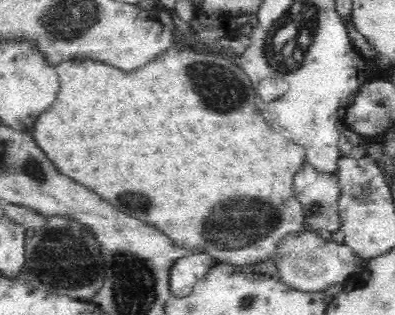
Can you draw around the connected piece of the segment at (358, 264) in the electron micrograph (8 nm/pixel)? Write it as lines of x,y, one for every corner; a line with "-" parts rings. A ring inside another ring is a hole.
309,231
289,235
285,240
281,240
271,257
277,267
281,282
301,292
319,292
325,291
327,288
335,286
336,284
343,285
352,275
363,274
366,266
366,261
359,258
356,252
353,252
353,249
349,248
345,243
337,244
331,240
325,240
320,235

